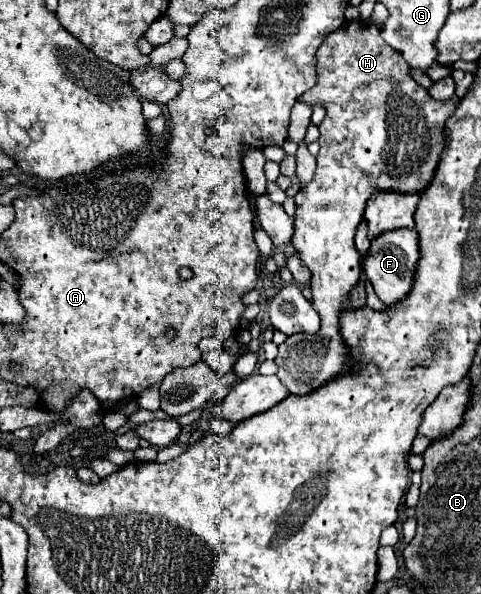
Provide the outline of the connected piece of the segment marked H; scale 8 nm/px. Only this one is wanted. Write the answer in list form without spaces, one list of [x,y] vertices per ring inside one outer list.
[[[346,22],[340,30],[328,34],[316,52],[318,82],[314,88],[302,94],[302,100],[308,104],[324,104],[326,118],[318,126],[320,152],[316,156],[316,174],[310,184],[300,186],[300,192],[294,198],[296,230],[292,238],[296,254],[312,274],[312,306],[320,314],[322,326],[316,334],[290,336],[284,344],[280,344],[280,352],[276,356],[278,378],[292,394],[298,396],[310,394],[312,390],[318,390],[318,386],[326,386],[332,378],[348,374],[356,368],[348,346],[340,338],[340,314],[354,308],[350,304],[350,290],[358,284],[362,274],[360,254],[354,246],[354,234],[362,220],[366,202],[380,190],[396,190],[398,194],[420,194],[426,190],[446,146],[446,118],[452,116],[458,106],[454,100],[434,100],[426,88],[414,82],[408,74],[408,64],[404,58],[400,58],[400,52],[384,44],[376,26],[366,28],[366,34],[368,36],[364,36],[364,22]]]

